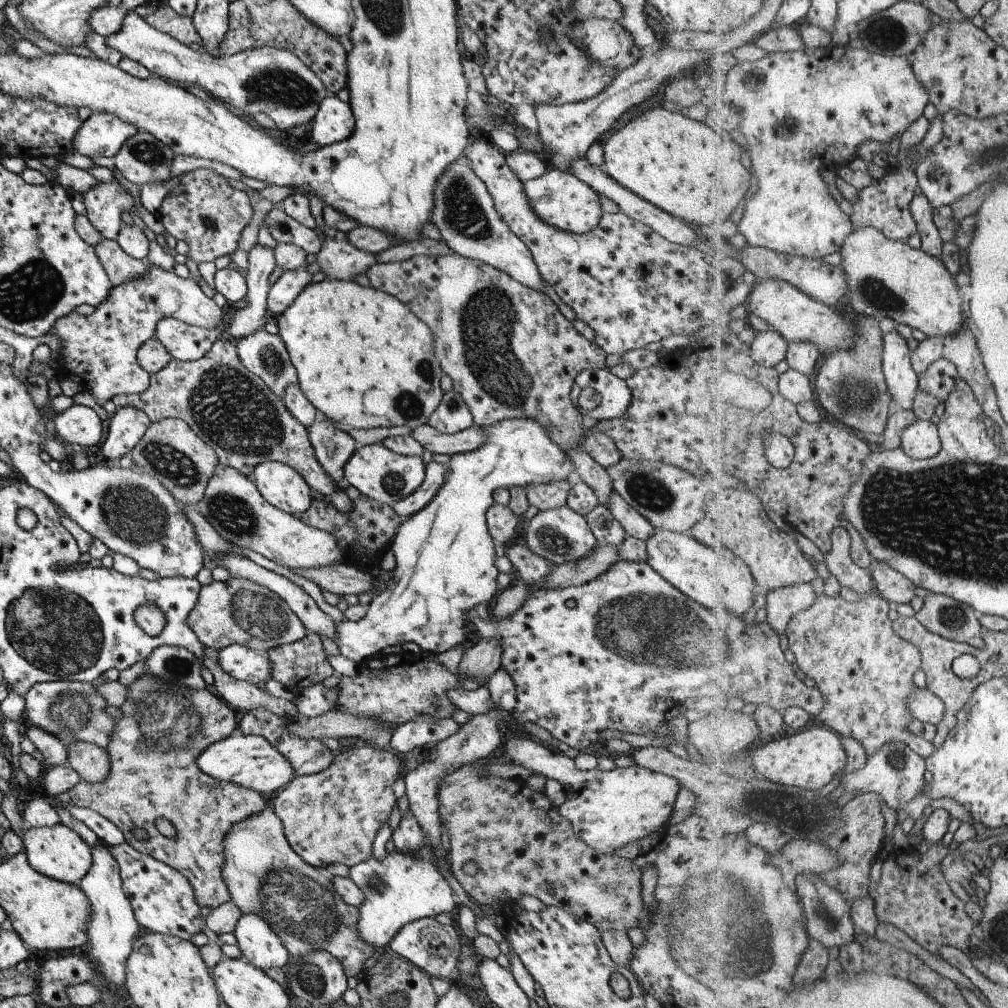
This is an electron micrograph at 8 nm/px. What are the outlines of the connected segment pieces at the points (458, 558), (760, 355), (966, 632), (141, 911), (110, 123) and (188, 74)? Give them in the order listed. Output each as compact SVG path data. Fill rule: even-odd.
M505 419L488 427L481 427L486 434L484 443L474 451L452 454L447 463L448 474L435 496L417 512L405 518L396 528L390 540L389 550L393 553L395 566L391 579L383 590L373 595L365 615L358 621L343 620L336 624L336 644L340 655L354 663L363 663L379 655L385 646L415 642L420 650L439 654L448 649L462 646L466 636L465 621L477 605L487 605L497 592L495 578L498 570L494 565L499 547L493 543L485 522L485 511L494 502L492 492L519 485L546 483L567 479L576 480L572 464L549 437L544 427L531 419Z
M771 327L749 335L748 340L752 357L768 367L779 364L789 350L788 340Z
M931 592L915 616L935 634L972 644L978 649L986 648L985 628L981 624L980 613L956 598Z
M125 842L107 848L117 861L123 894L128 898L133 916L141 930L170 934L188 941L191 936L203 930L206 922L199 913L200 906L185 876L164 862L137 852L137 849L131 848Z
M91 113L81 121L77 135L72 138L72 150L87 158L113 156L121 144L133 133L136 127L123 122L119 117L107 113Z
M128 10L123 17L117 32L105 38L106 44L115 48L122 57L130 58L142 64L151 76L161 77L175 85L199 85L205 92L212 95L213 99L221 101L225 106L239 114L252 117L255 112L263 112L275 122L276 132L284 134L298 125L307 126L312 116L317 112L319 103L328 94L322 82L305 66L292 52L277 47L260 46L236 52L231 56L211 56L207 51L191 50L187 45L177 42L169 35L155 30L147 24L135 11Z

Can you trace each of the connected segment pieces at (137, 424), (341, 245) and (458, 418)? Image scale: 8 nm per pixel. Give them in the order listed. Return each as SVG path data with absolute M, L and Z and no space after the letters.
M125 405L115 409L108 418L107 436L101 444L101 454L110 463L116 463L137 444L150 420L141 410Z
M320 223L323 240L316 262L325 272L325 279L353 281L355 274L364 273L376 263L376 254L355 248L346 237L347 233Z
M451 389L442 393L440 401L429 415L426 424L437 432L453 434L473 425L474 422L461 395Z

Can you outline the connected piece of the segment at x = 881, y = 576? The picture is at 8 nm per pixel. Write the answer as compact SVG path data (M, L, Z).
M874 559L869 572L876 584L877 592L891 602L909 604L915 598L915 590L918 587L916 583L888 562Z

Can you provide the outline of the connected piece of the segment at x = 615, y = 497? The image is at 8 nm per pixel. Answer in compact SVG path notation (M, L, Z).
M614 490L608 494L606 507L611 516L621 525L626 536L638 538L643 542L648 536L651 536L654 529L651 523L631 509Z

